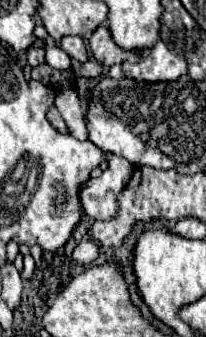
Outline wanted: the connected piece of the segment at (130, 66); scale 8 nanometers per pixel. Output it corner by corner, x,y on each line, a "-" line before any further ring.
158,41
148,57
138,63
124,63
122,71
136,81
176,81
180,75
188,75
188,61

